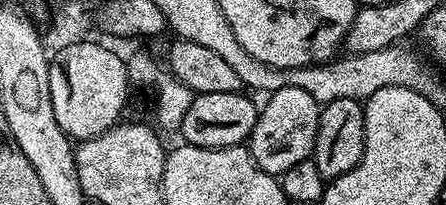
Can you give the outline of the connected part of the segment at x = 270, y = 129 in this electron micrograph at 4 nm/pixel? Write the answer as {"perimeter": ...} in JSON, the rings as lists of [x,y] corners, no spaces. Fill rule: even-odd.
{"perimeter":[[[288,86],[272,91],[269,98],[260,107],[257,123],[247,143],[249,155],[263,172],[279,176],[291,168],[291,164],[308,162],[312,159],[315,148],[315,136],[319,132],[319,116],[322,103],[311,96],[311,92],[303,92],[303,88]]]}

